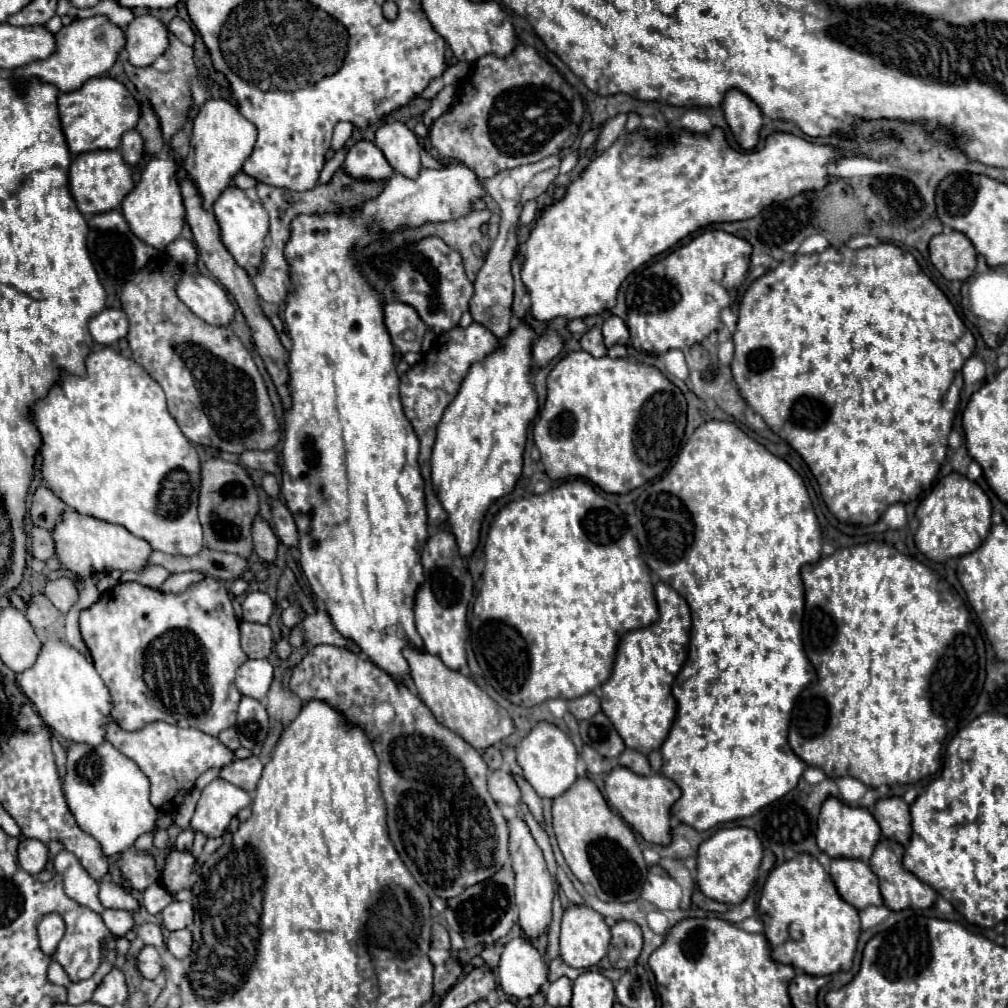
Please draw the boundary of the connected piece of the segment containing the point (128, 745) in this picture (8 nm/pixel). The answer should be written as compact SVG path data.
M115 721L107 723L105 739L127 755L151 781L151 805L161 813L175 813L183 797L193 789L197 777L211 767L225 767L233 761L233 753L217 739L199 729L181 729L165 721L153 721L137 731L123 731Z

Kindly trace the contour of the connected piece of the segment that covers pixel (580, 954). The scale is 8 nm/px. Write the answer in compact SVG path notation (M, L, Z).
M569 905L563 911L563 919L561 919L561 959L577 969L589 969L595 967L609 949L609 941L611 941L611 931L609 925L605 923L603 915L599 915L595 909L587 907L587 905Z

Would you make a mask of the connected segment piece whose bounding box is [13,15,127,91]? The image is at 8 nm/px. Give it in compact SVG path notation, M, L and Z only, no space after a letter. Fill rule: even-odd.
M105 15L75 19L69 27L63 27L55 35L55 39L57 39L57 51L51 57L17 69L13 77L17 81L25 81L29 77L39 77L45 83L53 83L59 91L79 89L79 85L83 85L83 81L109 71L113 67L119 51L125 47L125 41L127 41L123 29L113 25Z

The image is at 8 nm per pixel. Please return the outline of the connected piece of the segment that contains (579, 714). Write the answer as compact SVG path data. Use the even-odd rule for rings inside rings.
M587 693L579 699L571 699L567 701L569 705L569 711L571 715L581 721L581 719L587 719L587 717L593 717L597 711L601 711L601 705L599 705L599 697L595 693Z

